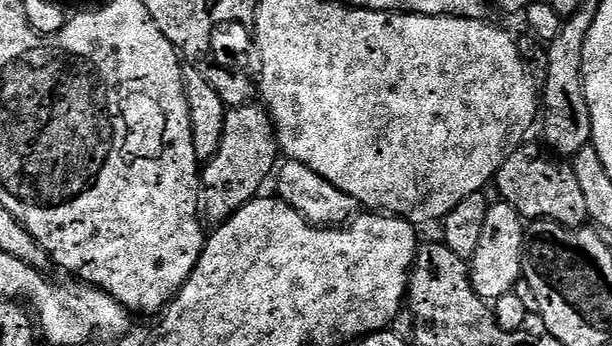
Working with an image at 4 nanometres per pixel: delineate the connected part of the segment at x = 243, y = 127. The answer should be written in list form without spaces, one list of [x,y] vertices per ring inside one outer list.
[[[250,103],[230,108],[225,115],[223,143],[219,151],[204,166],[201,175],[203,213],[213,223],[227,221],[239,207],[243,207],[262,192],[265,180],[274,176],[278,168],[279,146],[273,118],[260,104]]]

